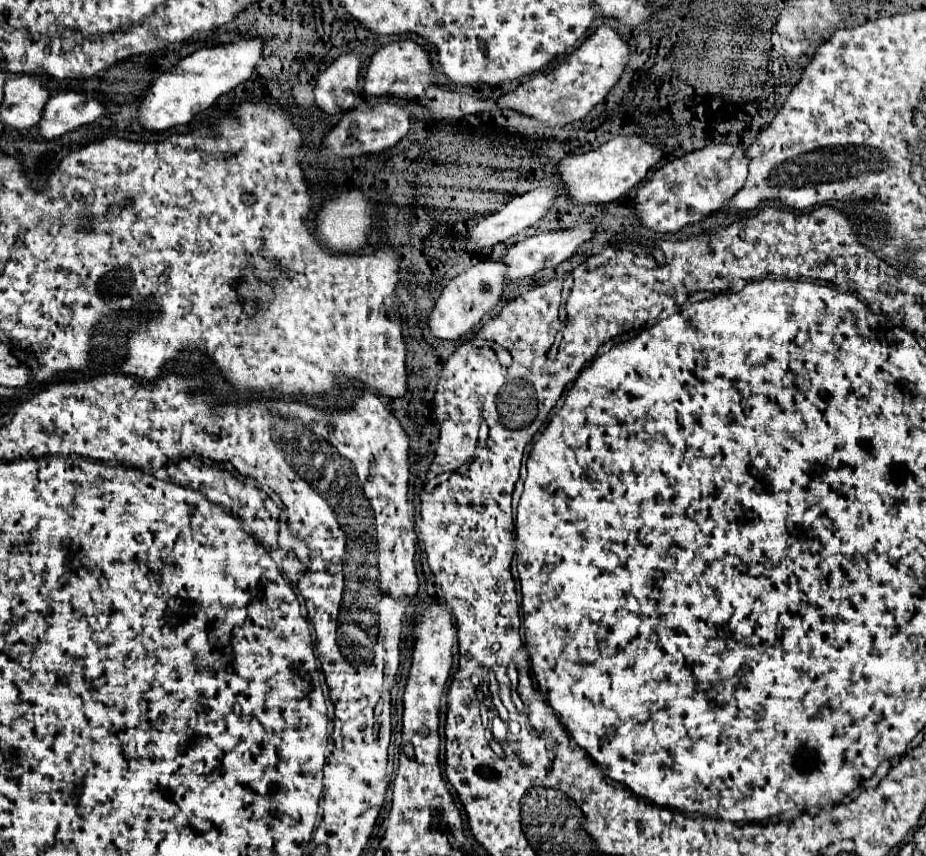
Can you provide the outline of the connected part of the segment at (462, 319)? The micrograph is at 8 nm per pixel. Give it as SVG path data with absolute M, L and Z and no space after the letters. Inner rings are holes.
M479 261L465 273L457 275L441 293L441 297L435 303L435 309L429 317L429 329L437 339L459 339L465 333L469 333L475 325L483 321L485 315L491 313L491 309L501 301L503 289L509 283L505 277L507 265L499 261Z

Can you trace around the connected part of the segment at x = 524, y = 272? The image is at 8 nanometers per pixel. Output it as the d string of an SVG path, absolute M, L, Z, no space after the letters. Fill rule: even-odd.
M595 217L591 221L585 221L577 227L571 227L571 229L553 229L553 231L545 231L545 233L539 233L539 235L533 235L533 237L527 237L519 243L515 243L507 255L505 255L505 263L509 265L509 271L507 271L507 277L509 279L523 279L523 277L529 277L529 275L535 275L537 271L545 269L545 267L557 267L559 263L563 263L565 259L569 259L583 243L591 241L593 235L595 235L595 229L599 227L601 219Z

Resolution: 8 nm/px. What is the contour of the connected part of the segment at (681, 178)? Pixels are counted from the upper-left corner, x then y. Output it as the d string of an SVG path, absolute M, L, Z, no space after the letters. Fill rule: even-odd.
M711 143L699 151L691 151L685 153L679 159L673 159L669 163L665 163L661 169L657 169L653 173L653 177L649 181L645 181L637 195L635 195L635 209L637 215L641 217L645 227L651 227L659 233L675 233L681 227L689 225L689 223L697 223L701 221L705 215L719 211L745 183L747 179L747 165L749 165L749 157L745 155L745 147L739 145L729 145L729 143Z

